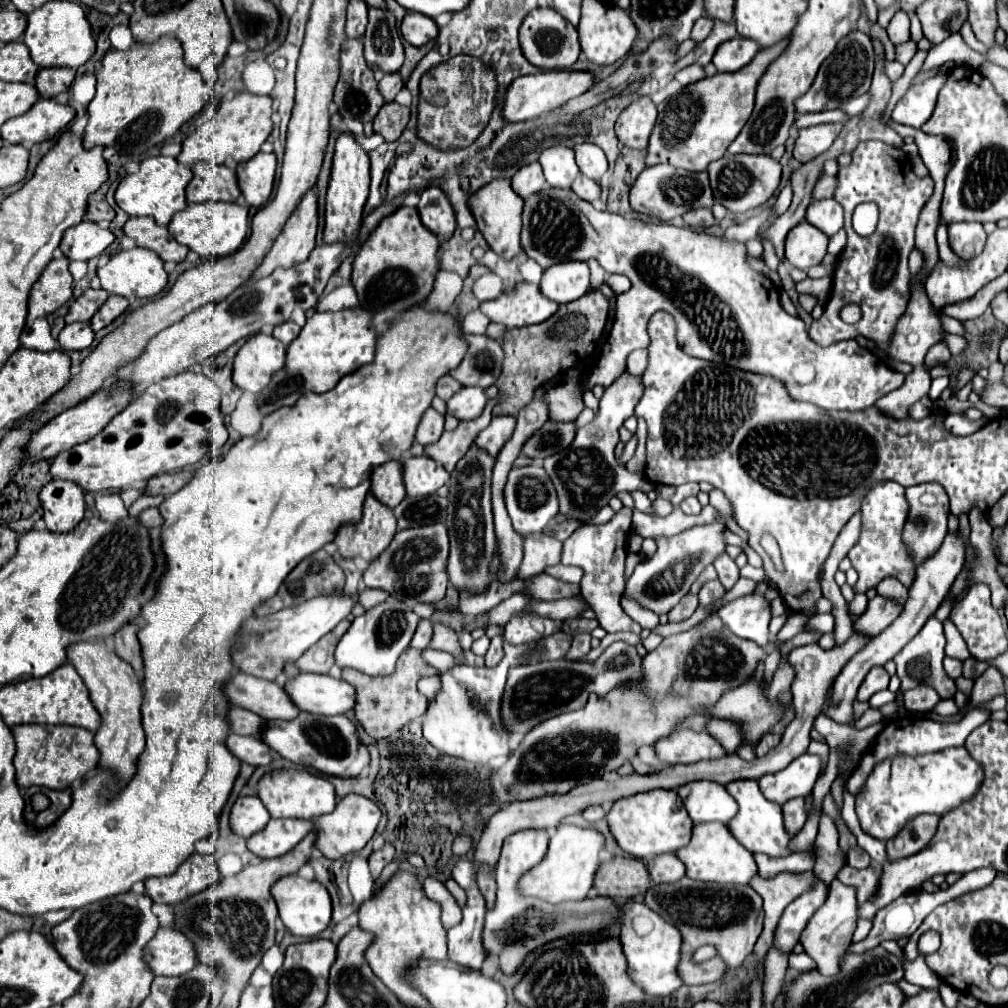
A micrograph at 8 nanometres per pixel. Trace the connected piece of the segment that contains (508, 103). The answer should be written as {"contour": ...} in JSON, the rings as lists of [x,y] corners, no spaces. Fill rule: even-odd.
{"contour":[[[542,71],[538,75],[518,77],[516,81],[510,83],[506,91],[502,117],[506,123],[518,123],[518,121],[528,121],[528,119],[546,115],[548,111],[564,105],[568,99],[582,95],[592,85],[594,85],[592,75],[584,71]]]}

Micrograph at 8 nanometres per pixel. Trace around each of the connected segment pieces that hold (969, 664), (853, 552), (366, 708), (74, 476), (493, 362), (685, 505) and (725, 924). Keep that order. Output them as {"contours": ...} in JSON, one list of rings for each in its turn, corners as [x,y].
{"contours":[[[[970,657],[970,659],[964,661],[964,677],[976,679],[976,677],[980,677],[986,671],[986,667],[988,667],[986,661],[976,661],[974,657]]],[[[878,483],[866,493],[862,501],[862,535],[860,535],[860,541],[848,553],[852,567],[860,575],[858,583],[854,585],[854,591],[866,593],[870,587],[876,587],[888,575],[898,577],[906,587],[912,585],[916,571],[906,555],[902,537],[900,537],[906,515],[908,515],[908,503],[906,503],[902,485]]],[[[408,647],[402,657],[398,659],[396,671],[390,677],[368,677],[356,669],[344,669],[342,679],[348,681],[356,689],[356,719],[362,723],[366,733],[374,739],[384,739],[400,731],[406,723],[420,717],[428,709],[428,699],[418,693],[416,683],[422,677],[438,675],[438,671],[422,659],[420,649]]],[[[188,371],[146,387],[146,391],[136,395],[134,401],[130,401],[130,405],[124,411],[120,411],[108,423],[108,427],[104,427],[96,437],[60,453],[50,465],[50,475],[52,479],[72,481],[80,485],[84,491],[126,489],[134,481],[150,479],[154,475],[172,473],[186,465],[194,465],[208,451],[220,449],[226,441],[228,441],[228,431],[224,425],[224,415],[220,411],[220,389],[204,373]]],[[[464,335],[468,351],[462,363],[450,371],[450,375],[462,385],[480,385],[490,387],[502,367],[502,347],[500,341],[486,335]]],[[[688,497],[688,499],[684,499],[684,501],[680,503],[680,509],[682,509],[684,513],[688,513],[688,515],[698,515],[698,513],[702,511],[702,505],[700,505],[700,501],[698,501],[696,497]]],[[[684,877],[678,883],[652,885],[646,893],[646,905],[680,929],[684,941],[682,955],[692,955],[702,945],[714,945],[730,969],[742,967],[762,933],[762,897],[750,885],[720,885]]]]}

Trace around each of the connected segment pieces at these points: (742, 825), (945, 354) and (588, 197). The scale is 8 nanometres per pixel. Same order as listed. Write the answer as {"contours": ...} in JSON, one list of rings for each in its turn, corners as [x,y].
{"contours":[[[[740,779],[740,781],[728,783],[726,789],[738,803],[738,815],[728,825],[728,829],[738,839],[738,843],[744,845],[750,853],[764,853],[768,857],[786,857],[786,855],[790,855],[792,853],[792,849],[790,849],[792,835],[788,835],[786,827],[784,827],[782,807],[776,805],[774,801],[768,801],[762,795],[762,791],[758,787],[758,781]]],[[[944,341],[932,345],[930,351],[928,351],[928,355],[930,355],[930,359],[942,359],[942,361],[948,361],[952,357],[950,355],[950,349],[948,349],[948,345]]],[[[578,175],[578,177],[576,177],[576,181],[572,183],[572,191],[576,191],[578,197],[584,199],[584,201],[588,201],[588,203],[598,201],[598,199],[600,199],[600,193],[602,193],[600,185],[598,185],[596,181],[584,177],[584,175]]]]}

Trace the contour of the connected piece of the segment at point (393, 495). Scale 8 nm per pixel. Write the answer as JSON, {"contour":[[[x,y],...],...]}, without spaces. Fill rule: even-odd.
{"contour":[[[388,461],[372,473],[372,493],[388,507],[396,507],[406,497],[402,461]]]}

